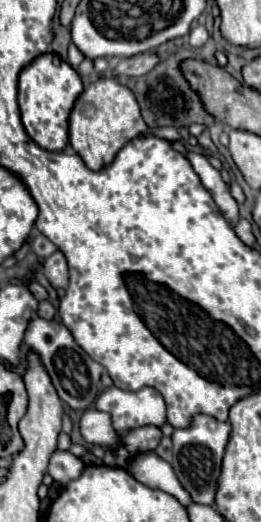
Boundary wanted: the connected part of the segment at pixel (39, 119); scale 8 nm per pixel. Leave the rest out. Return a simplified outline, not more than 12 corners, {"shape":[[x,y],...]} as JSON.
{"shape":[[55,52],[19,74],[27,134],[67,146],[81,76]]}

